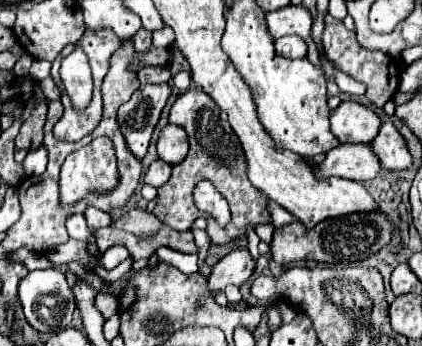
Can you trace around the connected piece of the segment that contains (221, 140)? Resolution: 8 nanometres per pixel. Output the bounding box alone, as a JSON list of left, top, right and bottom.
[152,87,270,245]

